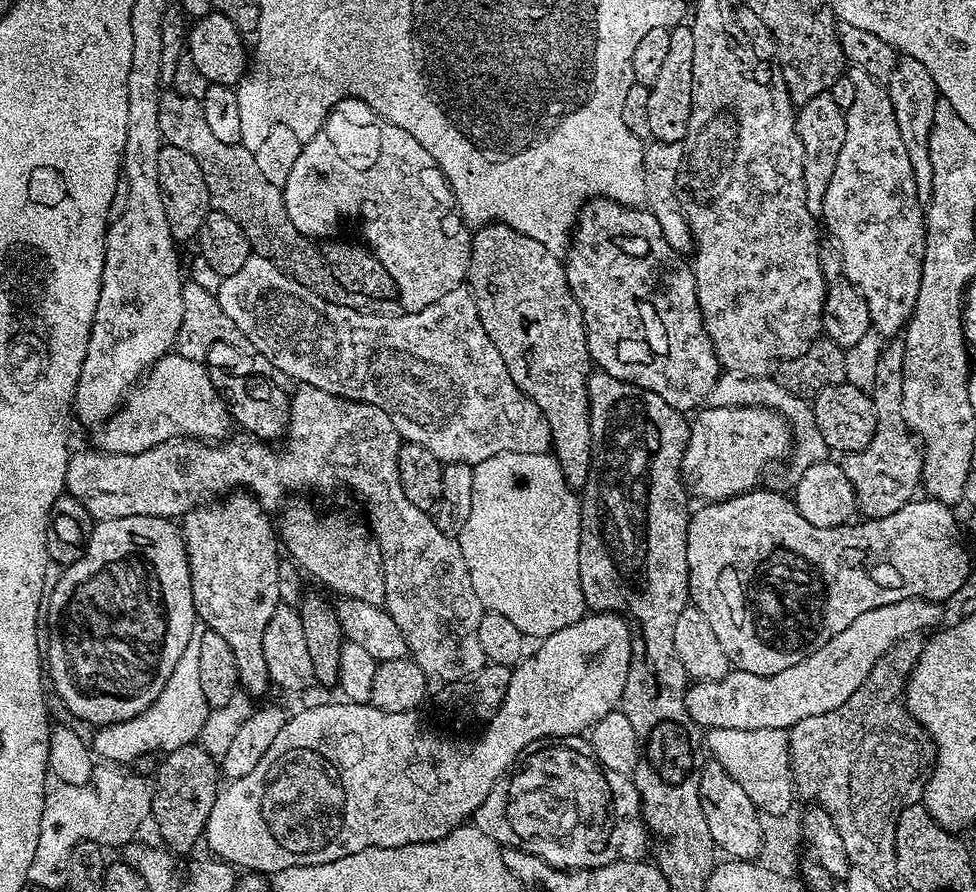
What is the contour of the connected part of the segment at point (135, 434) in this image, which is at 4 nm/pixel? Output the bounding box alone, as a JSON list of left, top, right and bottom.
[95,354,230,454]

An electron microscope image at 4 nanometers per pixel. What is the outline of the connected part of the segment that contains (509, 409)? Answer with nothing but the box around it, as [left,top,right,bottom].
[214,254,552,466]

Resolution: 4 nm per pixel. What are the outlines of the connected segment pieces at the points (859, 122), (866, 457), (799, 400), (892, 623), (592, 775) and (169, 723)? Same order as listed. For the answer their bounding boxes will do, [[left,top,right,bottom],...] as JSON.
[[822,67,926,338],[839,338,924,519],[705,372,831,492],[686,596,941,730],[475,735,606,870],[90,622,209,766]]

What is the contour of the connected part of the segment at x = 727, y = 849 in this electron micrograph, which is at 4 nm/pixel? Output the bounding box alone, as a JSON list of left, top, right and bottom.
[700,758,763,861]

